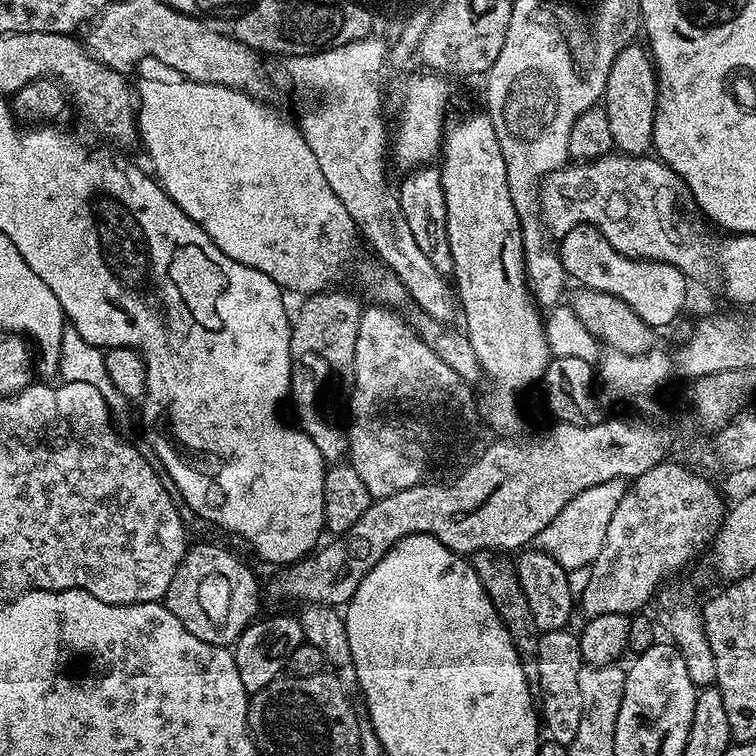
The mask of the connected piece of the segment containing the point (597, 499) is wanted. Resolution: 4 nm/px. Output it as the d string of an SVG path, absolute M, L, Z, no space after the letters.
M610 478L608 482L598 482L598 486L590 486L590 490L582 490L578 498L572 498L562 508L558 517L550 522L550 526L536 536L535 547L554 558L566 570L588 568L598 558L598 552L606 539L606 530L610 518L624 496L626 484L624 480Z

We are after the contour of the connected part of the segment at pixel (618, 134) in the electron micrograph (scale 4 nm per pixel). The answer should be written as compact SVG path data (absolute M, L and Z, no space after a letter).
M625 46L614 58L602 97L602 109L610 122L610 135L617 153L626 156L645 155L652 147L656 117L658 73L647 47Z

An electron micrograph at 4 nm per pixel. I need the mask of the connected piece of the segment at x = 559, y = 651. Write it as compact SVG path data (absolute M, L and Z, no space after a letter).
M559 628L553 632L545 632L538 642L539 681L538 712L542 717L542 728L547 739L562 745L574 742L574 734L578 734L578 722L582 722L582 690L578 690L578 670L582 666L580 658L580 637L575 631Z

